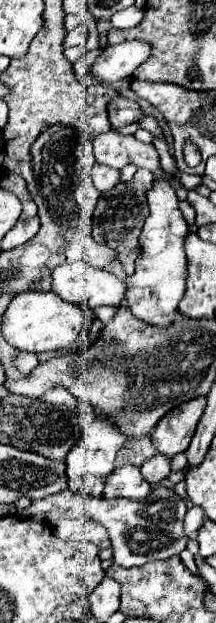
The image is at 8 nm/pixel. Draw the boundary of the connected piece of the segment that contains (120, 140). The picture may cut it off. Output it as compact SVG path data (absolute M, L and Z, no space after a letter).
M116 130L96 136L94 156L96 156L96 162L108 164L118 170L122 170L126 164L136 164L138 168L148 168L156 178L164 176L160 156L154 144L144 144L134 136L120 134Z

